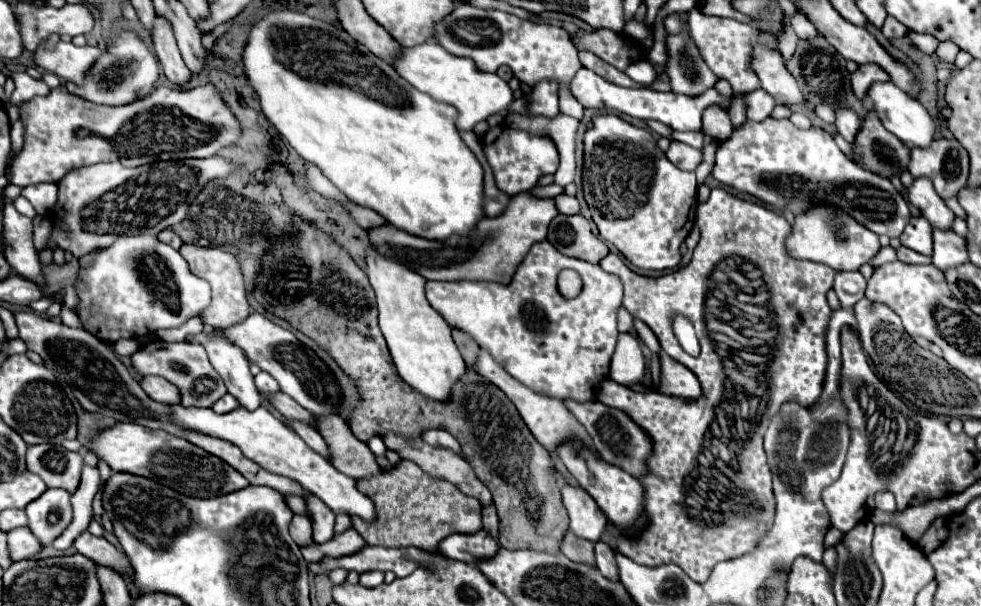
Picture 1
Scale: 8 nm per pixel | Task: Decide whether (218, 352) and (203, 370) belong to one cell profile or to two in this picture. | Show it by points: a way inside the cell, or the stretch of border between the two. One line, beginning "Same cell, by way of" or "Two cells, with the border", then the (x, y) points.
Two cells, with the border (205, 349), (211, 365), (219, 374), (220, 380), (223, 380), (227, 393)

